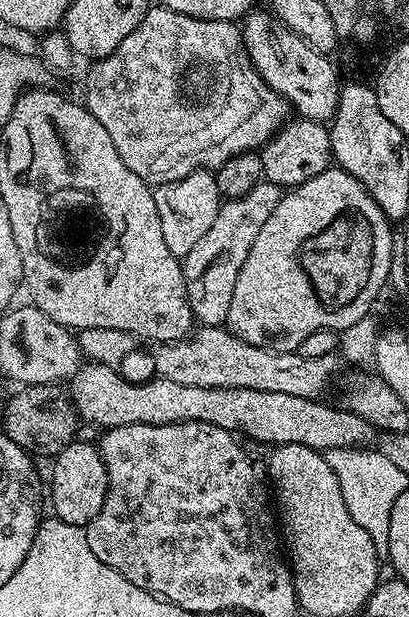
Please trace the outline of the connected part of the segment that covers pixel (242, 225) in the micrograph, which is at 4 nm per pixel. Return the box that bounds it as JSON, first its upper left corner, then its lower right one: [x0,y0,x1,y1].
[182,181,281,327]

